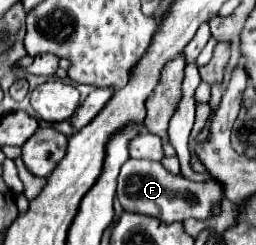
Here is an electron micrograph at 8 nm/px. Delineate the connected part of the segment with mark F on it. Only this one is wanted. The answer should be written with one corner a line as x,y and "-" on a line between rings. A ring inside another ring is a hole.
128,159
118,175
116,197
120,199
124,211
152,215
162,219
164,223
174,223
174,221
186,221
190,217
208,219
212,215
214,205
218,205
224,199
224,187
210,177
198,183
180,175
172,175
158,161

